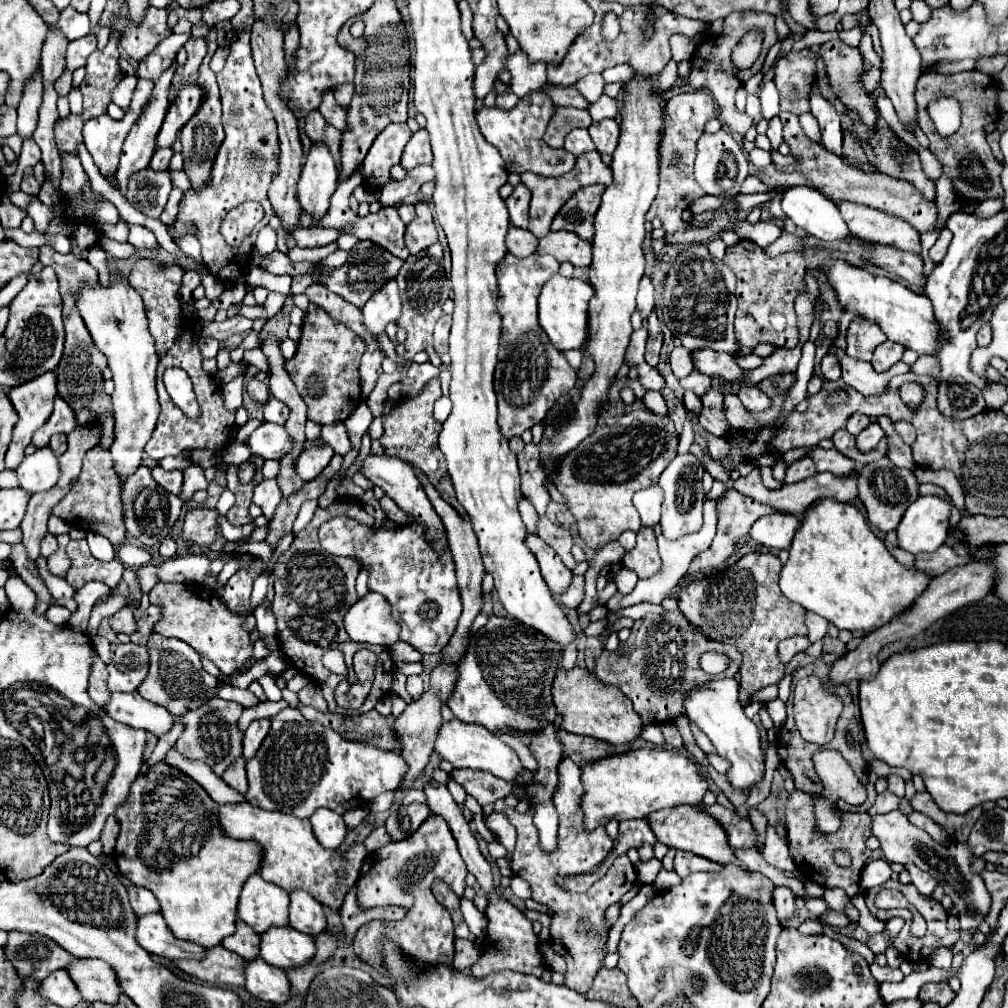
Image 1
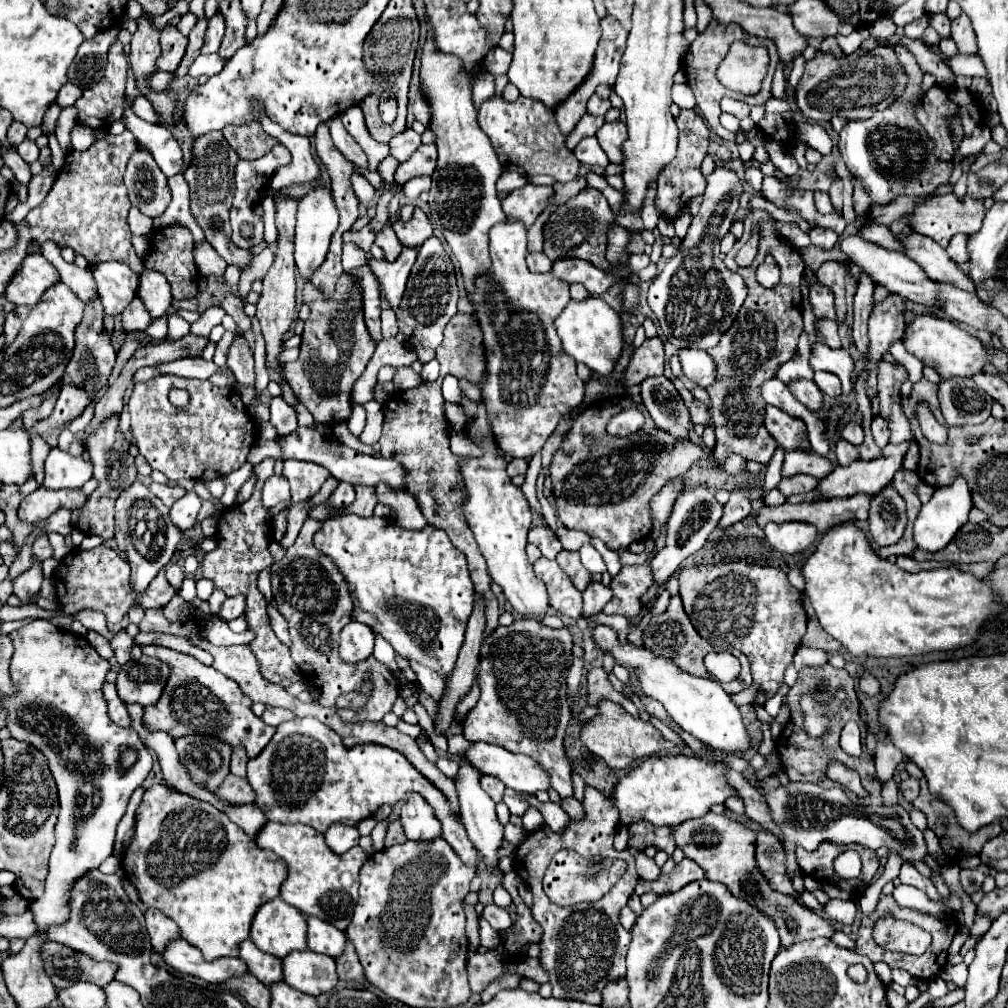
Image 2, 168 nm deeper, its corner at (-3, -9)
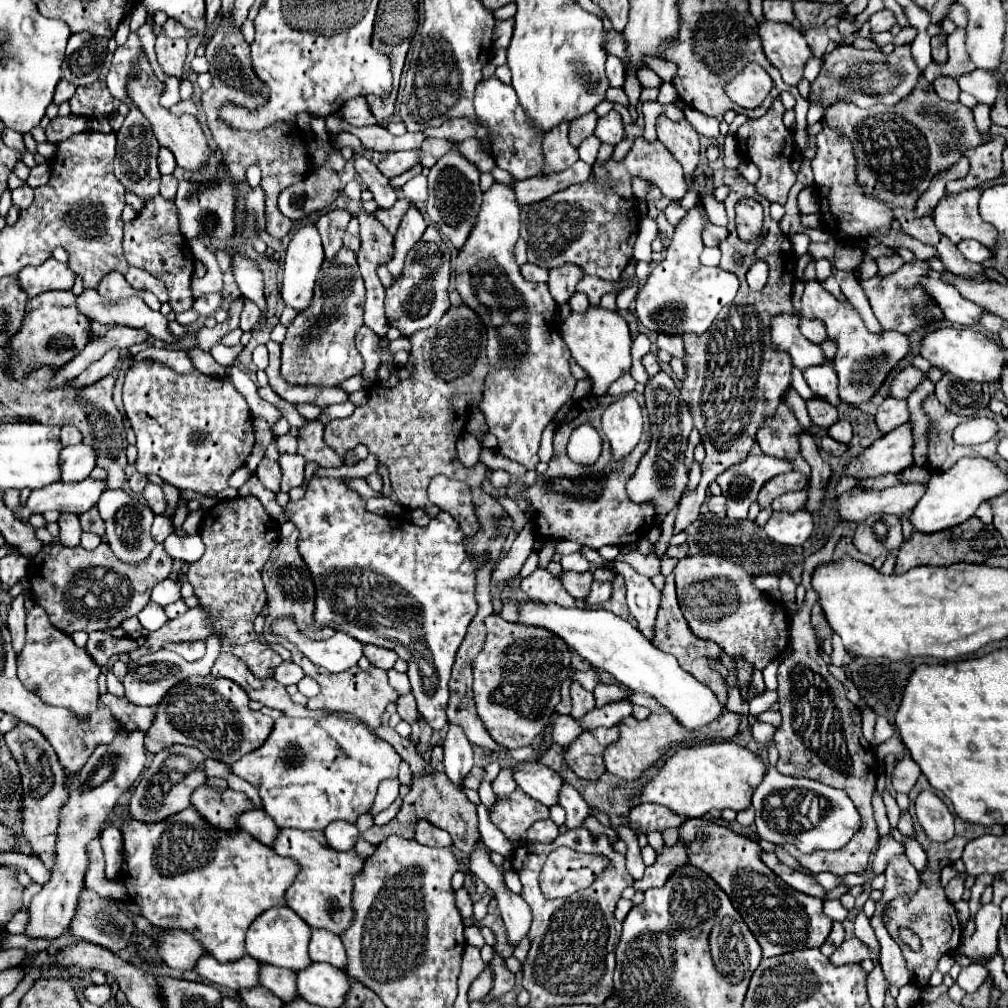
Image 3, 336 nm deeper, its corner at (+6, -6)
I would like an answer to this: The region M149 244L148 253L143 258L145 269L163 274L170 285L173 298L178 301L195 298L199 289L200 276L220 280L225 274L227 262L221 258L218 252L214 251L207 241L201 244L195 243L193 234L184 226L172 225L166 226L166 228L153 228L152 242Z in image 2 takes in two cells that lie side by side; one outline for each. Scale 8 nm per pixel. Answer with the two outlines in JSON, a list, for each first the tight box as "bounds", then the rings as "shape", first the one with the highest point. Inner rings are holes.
[{"bounds":[143,225,199,301],"shape":[[[180,225],[166,226],[166,228],[153,228],[152,242],[150,248],[144,255],[143,263],[145,269],[153,270],[163,274],[170,285],[173,298],[187,301],[195,298],[198,292],[199,270],[195,264],[193,234],[188,228]]]},{"bounds":[193,241,227,280],"shape":[[[207,241],[201,244],[195,243],[193,254],[201,277],[220,280],[224,276],[227,262],[221,258],[218,252],[214,251]]]}]

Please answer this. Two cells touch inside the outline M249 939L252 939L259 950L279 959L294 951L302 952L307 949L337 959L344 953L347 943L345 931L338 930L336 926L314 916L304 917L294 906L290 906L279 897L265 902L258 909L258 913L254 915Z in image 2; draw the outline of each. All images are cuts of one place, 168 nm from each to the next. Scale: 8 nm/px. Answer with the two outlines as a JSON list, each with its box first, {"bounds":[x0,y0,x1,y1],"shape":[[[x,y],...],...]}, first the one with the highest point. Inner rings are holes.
[{"bounds":[249,898,308,959],"shape":[[[274,898],[265,902],[258,909],[258,913],[254,915],[249,939],[252,939],[259,950],[279,959],[285,958],[286,955],[294,951],[302,952],[308,949],[306,917],[294,906],[282,901],[282,898]]]},{"bounds":[306,916,347,959],"shape":[[[314,916],[306,917],[307,921],[307,946],[312,952],[326,954],[337,959],[344,953],[347,938],[345,931],[338,930],[327,922]]]}]

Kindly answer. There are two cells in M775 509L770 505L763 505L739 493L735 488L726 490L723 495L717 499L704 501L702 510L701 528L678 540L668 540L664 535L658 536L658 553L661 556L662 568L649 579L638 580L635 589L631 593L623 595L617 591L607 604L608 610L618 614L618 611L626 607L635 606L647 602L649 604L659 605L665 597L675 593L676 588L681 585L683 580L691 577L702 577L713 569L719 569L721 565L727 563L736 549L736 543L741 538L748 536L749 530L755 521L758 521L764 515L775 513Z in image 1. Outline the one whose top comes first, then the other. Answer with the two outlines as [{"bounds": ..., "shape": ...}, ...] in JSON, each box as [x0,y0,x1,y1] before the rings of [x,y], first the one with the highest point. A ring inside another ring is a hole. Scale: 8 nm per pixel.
[{"bounds":[686,488,775,577],"shape":[[[735,488],[726,490],[723,495],[716,499],[716,510],[718,512],[718,521],[716,525],[716,535],[710,548],[698,553],[697,556],[691,560],[690,568],[687,570],[686,577],[702,577],[713,569],[719,569],[721,565],[727,563],[736,549],[736,543],[741,538],[748,536],[749,530],[755,521],[758,521],[764,515],[775,513],[775,509],[770,505],[763,505],[758,501],[754,501],[751,497],[747,497],[739,493]]]},{"bounds":[605,499,718,614],"shape":[[[709,499],[704,501],[702,510],[702,521],[701,528],[693,533],[688,533],[687,536],[681,537],[678,540],[668,540],[664,535],[658,536],[658,553],[661,556],[662,568],[660,571],[653,575],[649,579],[638,580],[635,585],[635,589],[631,593],[623,595],[617,591],[607,604],[605,605],[608,610],[618,614],[618,611],[626,609],[626,607],[635,606],[640,603],[647,602],[649,604],[659,605],[663,602],[665,597],[669,597],[675,593],[676,588],[681,585],[685,579],[687,570],[690,568],[691,560],[693,560],[698,553],[701,553],[710,548],[711,543],[716,535],[716,525],[718,521],[718,512],[716,510],[716,499]]]}]

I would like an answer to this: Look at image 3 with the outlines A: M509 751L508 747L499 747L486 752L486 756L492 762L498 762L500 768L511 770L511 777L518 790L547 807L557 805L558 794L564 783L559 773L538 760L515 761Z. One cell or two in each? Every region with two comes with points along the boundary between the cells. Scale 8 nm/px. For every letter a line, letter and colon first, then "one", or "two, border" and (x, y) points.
A: one

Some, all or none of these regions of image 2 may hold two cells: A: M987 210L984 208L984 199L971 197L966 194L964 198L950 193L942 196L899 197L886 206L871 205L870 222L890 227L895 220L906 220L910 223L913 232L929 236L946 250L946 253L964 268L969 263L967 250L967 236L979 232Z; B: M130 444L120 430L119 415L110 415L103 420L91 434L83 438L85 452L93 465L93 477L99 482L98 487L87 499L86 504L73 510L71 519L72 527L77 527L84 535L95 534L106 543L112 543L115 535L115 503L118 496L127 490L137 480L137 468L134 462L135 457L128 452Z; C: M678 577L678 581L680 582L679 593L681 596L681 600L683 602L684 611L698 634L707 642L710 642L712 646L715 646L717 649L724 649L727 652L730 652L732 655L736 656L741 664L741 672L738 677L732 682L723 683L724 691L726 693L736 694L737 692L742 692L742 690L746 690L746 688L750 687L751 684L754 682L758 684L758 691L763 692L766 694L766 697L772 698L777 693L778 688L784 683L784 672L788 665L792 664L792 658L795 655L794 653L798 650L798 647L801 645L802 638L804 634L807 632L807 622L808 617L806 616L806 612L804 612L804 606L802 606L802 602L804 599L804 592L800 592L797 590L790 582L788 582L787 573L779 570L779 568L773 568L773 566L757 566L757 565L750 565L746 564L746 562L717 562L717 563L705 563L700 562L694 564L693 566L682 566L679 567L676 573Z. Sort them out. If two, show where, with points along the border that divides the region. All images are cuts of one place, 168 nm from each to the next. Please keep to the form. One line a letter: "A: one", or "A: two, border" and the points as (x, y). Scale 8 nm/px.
A: two, border (967, 235), (961, 232), (955, 234), (949, 240), (945, 249)
B: one
C: two, border (726, 649), (734, 647), (747, 659), (753, 681)

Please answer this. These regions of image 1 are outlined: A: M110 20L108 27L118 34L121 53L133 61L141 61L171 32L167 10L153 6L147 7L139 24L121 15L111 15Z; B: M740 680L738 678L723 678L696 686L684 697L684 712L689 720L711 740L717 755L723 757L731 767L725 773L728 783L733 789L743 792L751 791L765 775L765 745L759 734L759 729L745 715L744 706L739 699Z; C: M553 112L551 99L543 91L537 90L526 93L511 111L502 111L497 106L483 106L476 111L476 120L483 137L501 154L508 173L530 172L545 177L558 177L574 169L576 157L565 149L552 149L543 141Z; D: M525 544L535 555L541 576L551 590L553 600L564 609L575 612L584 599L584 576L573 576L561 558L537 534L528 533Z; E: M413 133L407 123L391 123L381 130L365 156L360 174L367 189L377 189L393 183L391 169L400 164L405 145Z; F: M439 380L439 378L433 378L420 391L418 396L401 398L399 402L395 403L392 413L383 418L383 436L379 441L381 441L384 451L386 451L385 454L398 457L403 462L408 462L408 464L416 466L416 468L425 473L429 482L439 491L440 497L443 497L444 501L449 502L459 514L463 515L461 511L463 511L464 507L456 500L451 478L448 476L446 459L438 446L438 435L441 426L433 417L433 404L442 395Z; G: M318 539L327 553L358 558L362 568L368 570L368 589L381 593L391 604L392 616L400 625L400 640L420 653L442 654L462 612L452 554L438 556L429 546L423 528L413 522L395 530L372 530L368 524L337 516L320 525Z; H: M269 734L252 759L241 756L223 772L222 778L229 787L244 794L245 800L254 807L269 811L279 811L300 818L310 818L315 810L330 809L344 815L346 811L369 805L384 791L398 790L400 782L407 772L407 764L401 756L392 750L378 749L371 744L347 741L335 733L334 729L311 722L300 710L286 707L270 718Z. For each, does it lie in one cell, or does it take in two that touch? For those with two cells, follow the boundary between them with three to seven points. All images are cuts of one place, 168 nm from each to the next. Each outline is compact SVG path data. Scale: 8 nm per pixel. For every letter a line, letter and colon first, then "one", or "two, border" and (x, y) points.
A: one
B: one
C: one
D: two, border (574, 576), (563, 592), (552, 593)
E: one
F: one
G: one
H: two, border (246, 760), (245, 775), (247, 789), (245, 794)

